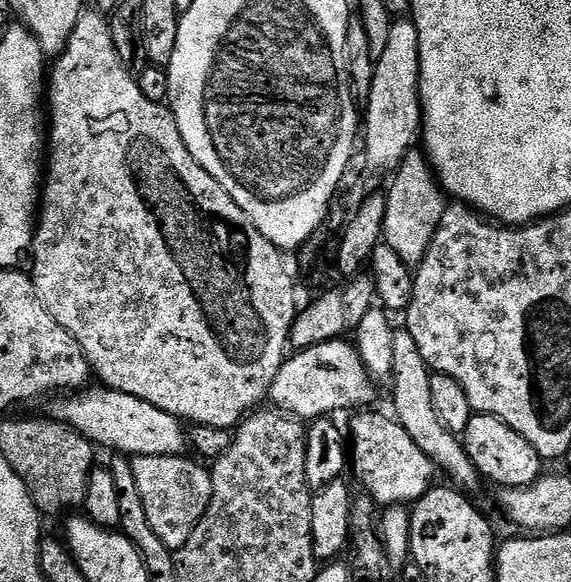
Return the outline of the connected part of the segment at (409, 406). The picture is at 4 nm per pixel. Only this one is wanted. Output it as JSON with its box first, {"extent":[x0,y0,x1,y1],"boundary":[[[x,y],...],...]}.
{"extent":[390,328,482,492],"boundary":[[[406,328],[395,331],[394,336],[394,364],[390,385],[392,384],[392,406],[396,421],[410,432],[410,440],[426,452],[426,456],[435,463],[437,469],[449,474],[453,478],[455,485],[461,491],[473,492],[482,485],[480,473],[474,468],[474,464],[468,459],[468,454],[464,450],[464,443],[457,435],[452,434],[444,427],[438,412],[434,412],[434,399],[430,393],[430,380],[433,371],[422,360],[422,352],[418,352],[418,344],[414,344],[414,336]]]}

